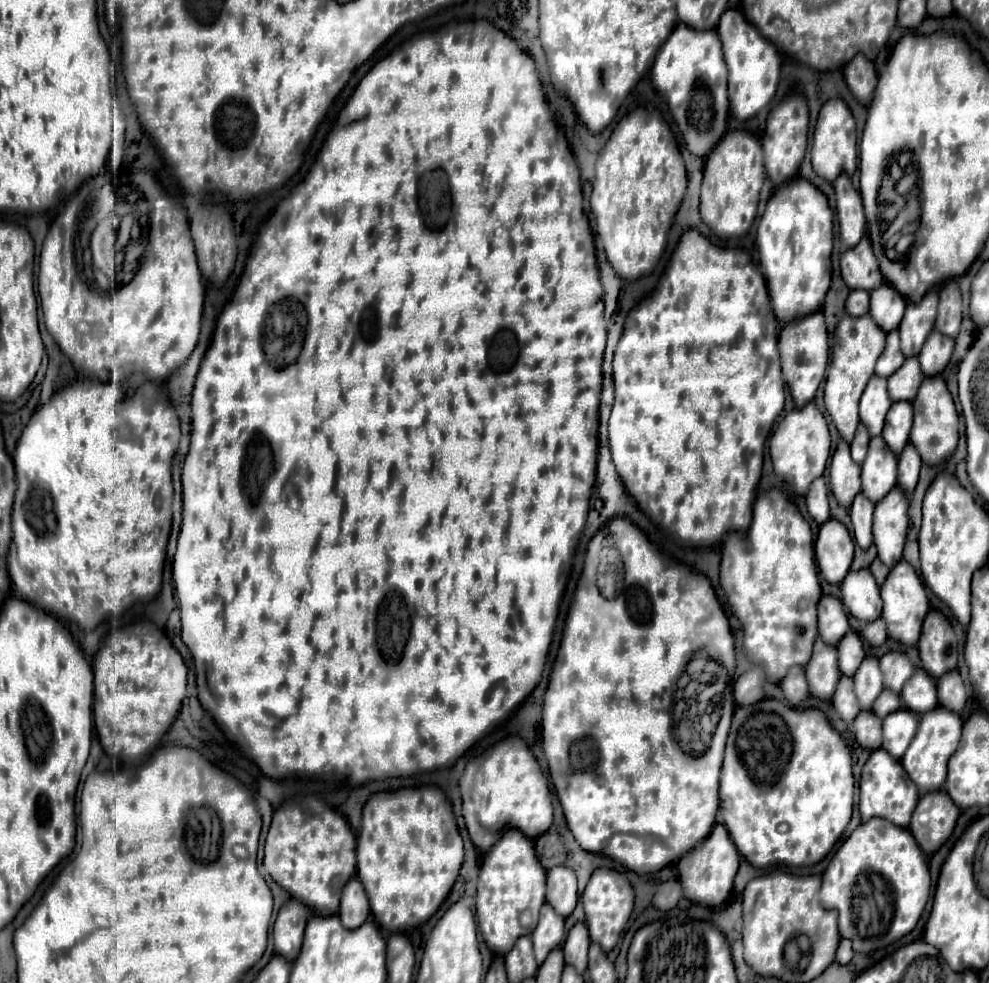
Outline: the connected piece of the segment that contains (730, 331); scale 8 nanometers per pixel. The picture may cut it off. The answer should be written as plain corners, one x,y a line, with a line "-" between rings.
687,229
681,235
677,249
671,255
663,283
651,295
647,295
637,307
633,307
625,319
625,329
613,357
615,403
609,417
609,447
613,455
613,465
621,481
625,483
627,491
637,499
637,503
651,517
651,521
671,531
675,538
683,543
711,547
719,543
723,535
727,535
729,531
745,533
747,525
751,523
751,505
755,501
755,487
761,477
765,439
769,437
785,403
785,383
781,377
777,351
779,335
777,327
779,321
775,321
775,315
771,313
765,277
761,275
757,263
753,263
751,257
741,251
725,251
713,247
711,241
703,237
697,229

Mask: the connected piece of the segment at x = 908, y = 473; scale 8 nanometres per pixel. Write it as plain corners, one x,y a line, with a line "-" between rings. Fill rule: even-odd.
907,443
905,449
899,453
899,477
897,477
897,485
903,485
903,489
907,489
907,495
911,495
917,485
921,463
923,461
915,445

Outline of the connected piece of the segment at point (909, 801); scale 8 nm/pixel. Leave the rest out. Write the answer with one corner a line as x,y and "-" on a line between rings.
885,749
871,751
871,757
863,765
859,789
861,789
859,813
863,821
869,821
871,817
885,817
899,827
909,825
911,813
915,809
915,801
919,799
919,791
917,785
907,777
903,765
895,757
891,757

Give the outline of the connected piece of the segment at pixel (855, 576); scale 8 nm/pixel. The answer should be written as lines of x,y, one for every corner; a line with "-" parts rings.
869,569
847,573
847,577
841,583
841,601
847,607
847,611
861,621
873,621
881,615
883,609
879,585

